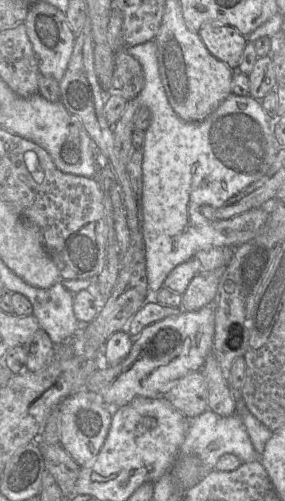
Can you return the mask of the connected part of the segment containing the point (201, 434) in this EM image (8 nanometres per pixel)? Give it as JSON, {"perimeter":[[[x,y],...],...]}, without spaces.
{"perimeter":[[[208,408],[202,414],[189,419],[189,428],[177,459],[196,455],[204,466],[204,473],[209,473],[215,469],[218,459],[227,453],[236,455],[242,462],[251,462],[259,458],[243,420],[237,413],[231,416],[221,416]]]}

